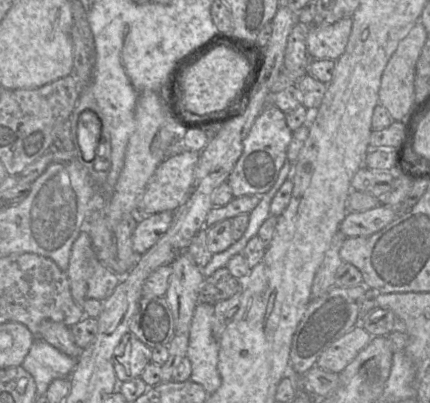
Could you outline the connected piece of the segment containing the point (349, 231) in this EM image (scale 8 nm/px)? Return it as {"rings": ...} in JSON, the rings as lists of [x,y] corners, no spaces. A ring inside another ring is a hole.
{"rings":[[[379,205],[365,212],[348,212],[339,230],[348,238],[373,235],[395,220],[392,207]]]}

